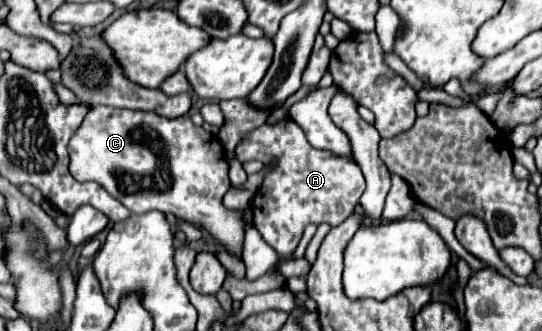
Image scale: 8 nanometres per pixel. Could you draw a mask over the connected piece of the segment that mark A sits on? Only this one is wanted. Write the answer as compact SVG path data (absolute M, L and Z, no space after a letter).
M284 117L274 125L264 123L264 125L256 127L254 131L246 133L236 147L236 157L238 157L238 161L256 159L256 161L262 161L266 165L272 163L270 171L264 175L262 185L256 191L256 195L252 197L252 203L250 203L254 227L260 231L262 239L280 255L280 261L276 263L272 273L280 273L278 265L292 259L292 253L298 247L302 231L308 223L316 223L316 225L330 223L332 227L336 227L348 215L354 213L354 209L358 205L358 199L364 191L364 175L362 175L358 163L348 161L348 159L338 159L336 155L330 155L330 151L310 147L310 143L306 143L306 135L302 135L302 129L290 117Z

